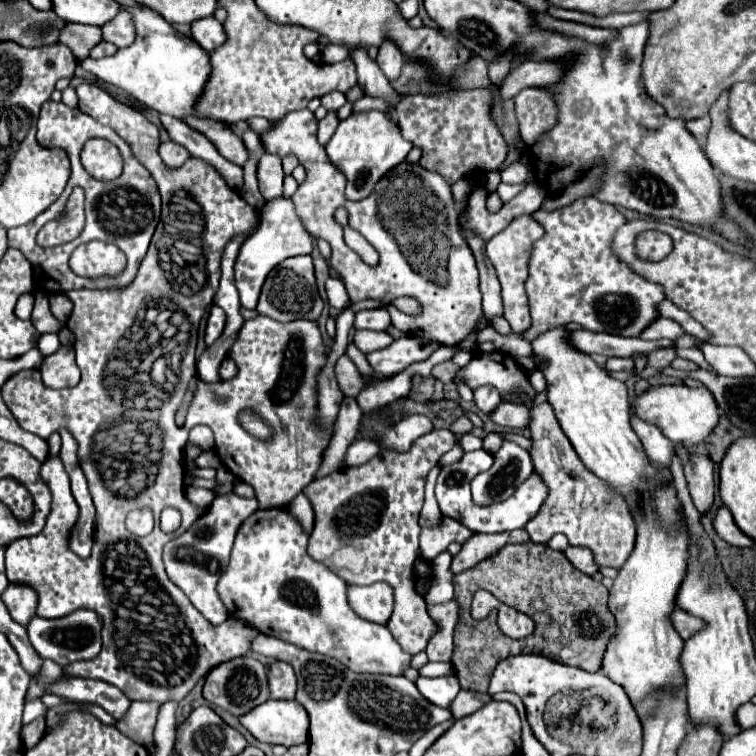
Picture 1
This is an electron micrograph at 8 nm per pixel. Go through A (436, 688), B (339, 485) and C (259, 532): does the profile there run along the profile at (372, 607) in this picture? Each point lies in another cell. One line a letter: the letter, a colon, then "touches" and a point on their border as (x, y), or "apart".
A: apart
B: touches (389, 585)
C: touches (360, 615)

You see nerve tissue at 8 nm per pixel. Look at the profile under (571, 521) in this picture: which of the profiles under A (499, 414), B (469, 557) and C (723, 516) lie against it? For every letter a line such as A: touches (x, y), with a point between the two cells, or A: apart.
A: touches (528, 417)
B: touches (527, 533)
C: apart

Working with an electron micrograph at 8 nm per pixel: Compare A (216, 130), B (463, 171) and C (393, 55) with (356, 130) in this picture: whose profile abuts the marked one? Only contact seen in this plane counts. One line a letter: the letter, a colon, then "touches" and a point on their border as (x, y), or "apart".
A: apart
B: touches (401, 132)
C: apart

